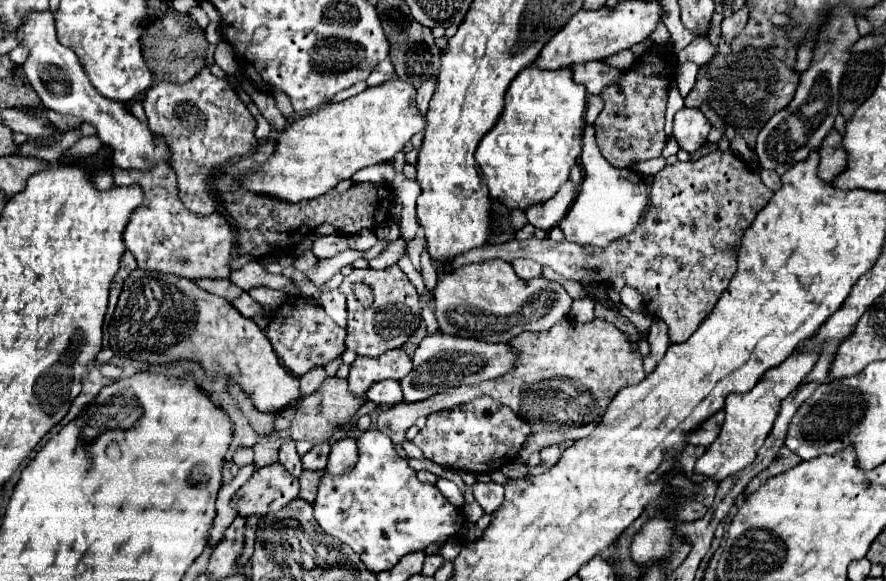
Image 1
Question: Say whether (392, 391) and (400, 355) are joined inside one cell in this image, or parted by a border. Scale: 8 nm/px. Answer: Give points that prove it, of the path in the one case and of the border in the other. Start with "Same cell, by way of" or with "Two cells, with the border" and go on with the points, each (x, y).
Two cells, with the border (366, 400), (366, 394), (369, 392), (369, 389), (373, 387), (374, 384), (377, 384), (378, 382), (381, 382), (385, 379), (399, 379)

